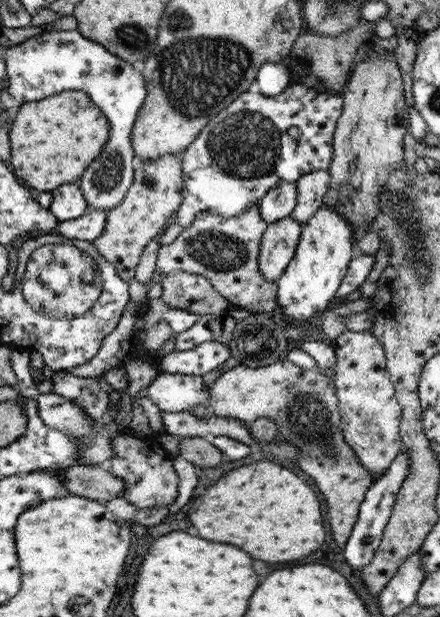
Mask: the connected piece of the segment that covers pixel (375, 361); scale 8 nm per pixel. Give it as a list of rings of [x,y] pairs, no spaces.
[[[346,330],[334,341],[337,365],[334,383],[345,441],[355,449],[361,464],[372,474],[384,474],[401,452],[401,407],[386,370],[383,344],[371,330]]]

